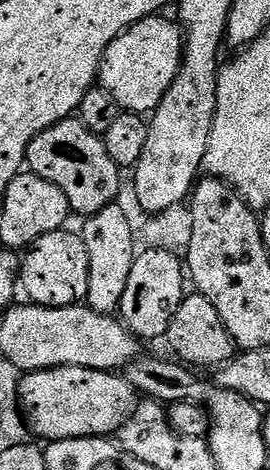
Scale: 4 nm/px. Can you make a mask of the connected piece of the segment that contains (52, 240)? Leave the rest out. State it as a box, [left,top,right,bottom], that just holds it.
[21,229,89,307]

